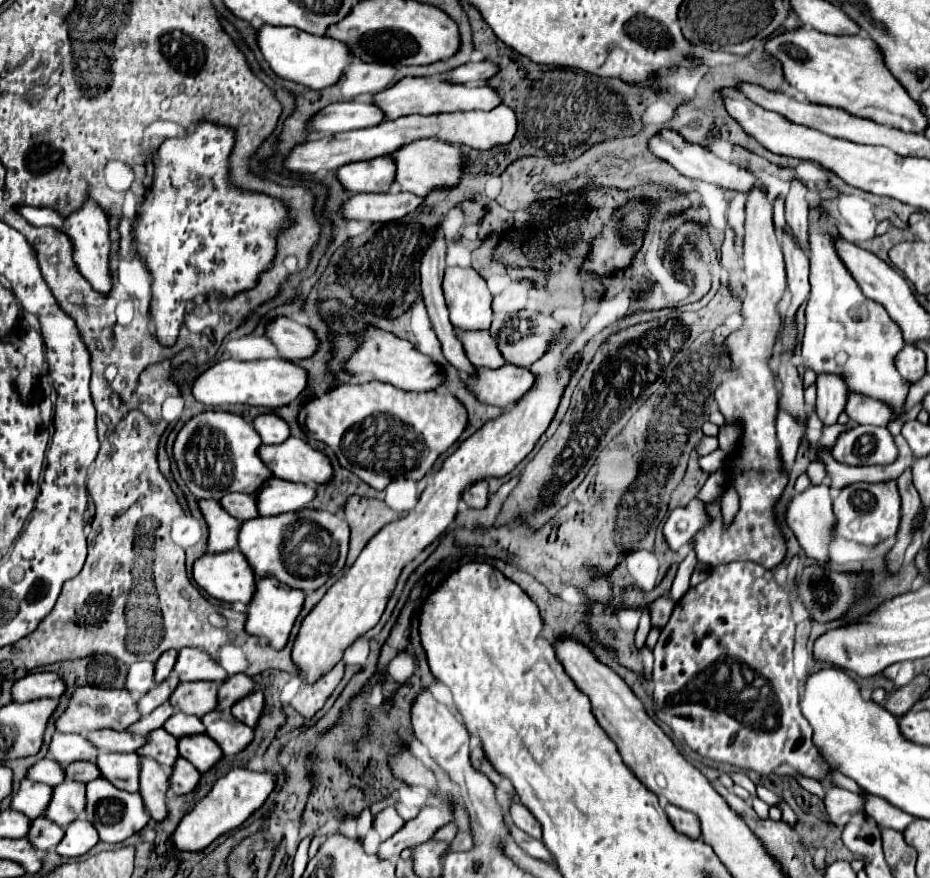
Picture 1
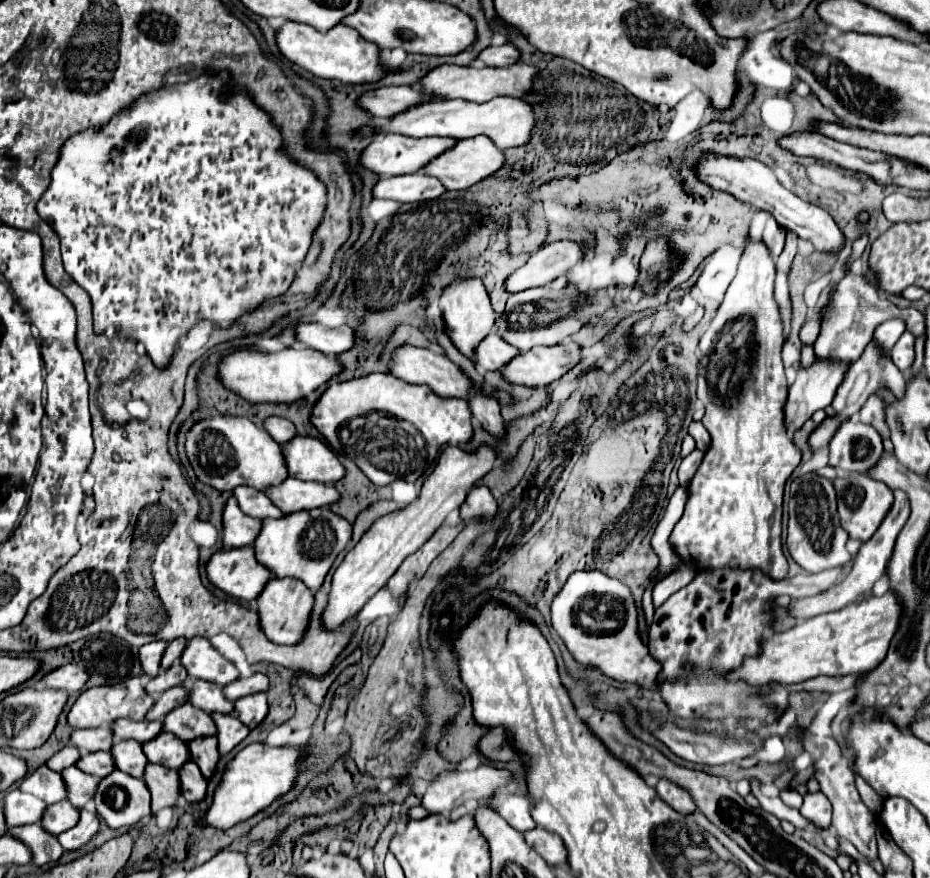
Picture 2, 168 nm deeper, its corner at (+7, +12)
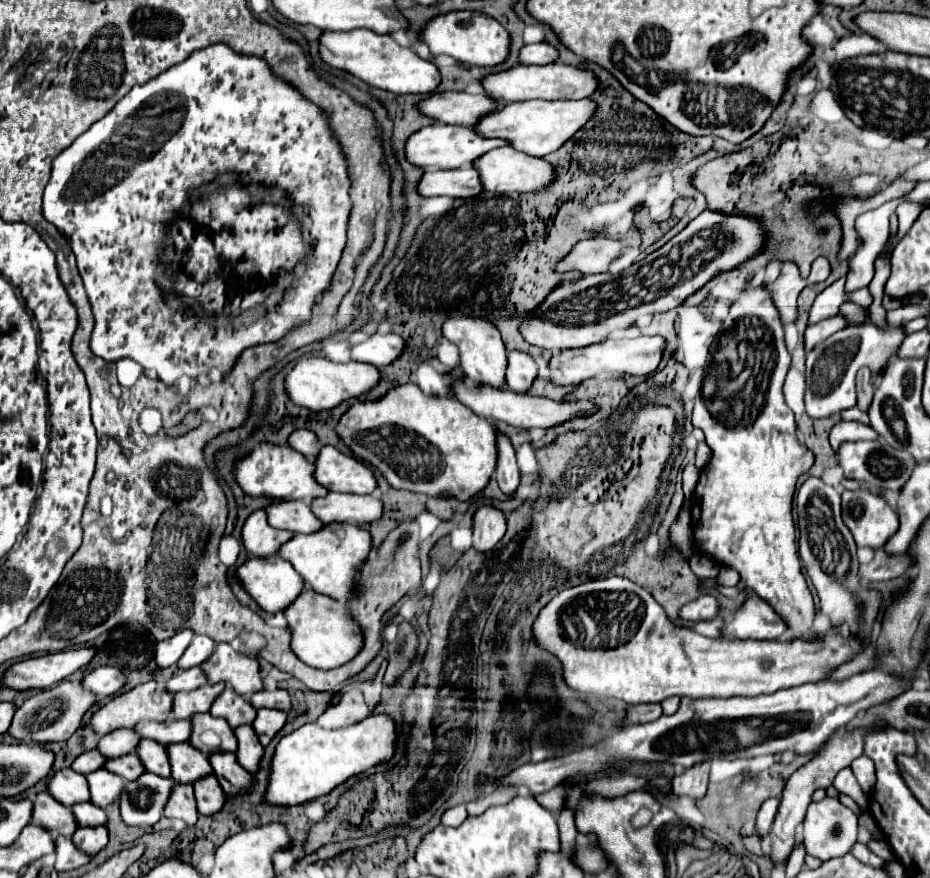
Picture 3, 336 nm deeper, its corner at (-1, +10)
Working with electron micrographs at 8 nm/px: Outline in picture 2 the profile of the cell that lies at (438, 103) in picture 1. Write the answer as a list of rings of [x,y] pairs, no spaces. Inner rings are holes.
[[[444,64],[434,70],[430,70],[422,80],[420,80],[420,90],[428,96],[444,96],[444,98],[462,98],[470,102],[488,102],[496,96],[512,96],[512,98],[522,98],[530,92],[534,92],[534,82],[538,78],[538,68],[532,64],[512,64],[504,68],[494,68],[494,66],[454,66],[454,64]]]

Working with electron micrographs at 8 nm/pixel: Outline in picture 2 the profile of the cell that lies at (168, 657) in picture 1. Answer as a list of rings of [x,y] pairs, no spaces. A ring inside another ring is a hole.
[[[176,638],[176,640],[172,640],[172,642],[168,644],[168,648],[166,648],[164,656],[162,656],[162,668],[164,668],[164,670],[170,668],[176,658],[182,656],[182,650],[186,648],[186,642],[188,642],[186,638]]]

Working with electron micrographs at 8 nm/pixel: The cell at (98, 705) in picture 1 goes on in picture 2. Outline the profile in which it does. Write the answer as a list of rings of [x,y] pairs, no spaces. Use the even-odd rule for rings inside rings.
[[[134,676],[112,686],[98,686],[98,688],[84,690],[68,714],[68,724],[74,728],[100,728],[100,726],[110,726],[118,718],[144,720],[150,706],[154,706],[154,698],[146,694],[140,678]]]

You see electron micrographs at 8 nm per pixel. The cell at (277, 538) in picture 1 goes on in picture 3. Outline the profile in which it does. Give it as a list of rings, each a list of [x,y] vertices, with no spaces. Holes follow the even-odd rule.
[[[334,522],[324,524],[320,530],[312,534],[294,534],[288,542],[284,542],[278,554],[288,560],[294,570],[302,576],[304,586],[312,588],[318,594],[326,594],[336,600],[348,600],[354,586],[354,568],[364,562],[372,548],[370,532],[356,524]]]

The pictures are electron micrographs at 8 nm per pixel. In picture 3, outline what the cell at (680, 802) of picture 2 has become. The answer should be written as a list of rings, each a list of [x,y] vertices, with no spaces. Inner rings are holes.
[[[710,762],[686,768],[682,774],[672,778],[672,792],[678,796],[690,796],[692,800],[704,798],[708,786],[708,772],[710,772]]]

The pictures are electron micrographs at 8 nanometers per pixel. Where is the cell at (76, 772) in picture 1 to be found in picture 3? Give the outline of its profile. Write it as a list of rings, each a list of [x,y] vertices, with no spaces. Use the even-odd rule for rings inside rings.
[[[130,752],[130,754],[122,756],[122,758],[110,758],[110,760],[106,760],[104,768],[108,772],[114,772],[114,774],[122,776],[124,780],[136,780],[144,772],[144,768],[142,768],[138,756],[134,756],[134,752]]]

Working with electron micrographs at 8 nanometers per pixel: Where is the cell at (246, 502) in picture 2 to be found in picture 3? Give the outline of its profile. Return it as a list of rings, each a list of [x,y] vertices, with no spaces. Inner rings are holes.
[[[302,500],[272,502],[264,510],[268,514],[268,524],[272,528],[282,528],[300,534],[308,534],[322,528],[322,522],[312,514],[310,506]]]

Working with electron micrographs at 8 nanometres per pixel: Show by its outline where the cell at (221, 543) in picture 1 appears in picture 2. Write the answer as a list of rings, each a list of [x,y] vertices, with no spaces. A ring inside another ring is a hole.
[[[230,498],[224,508],[224,546],[242,548],[250,546],[262,528],[262,520],[242,514],[238,500]]]

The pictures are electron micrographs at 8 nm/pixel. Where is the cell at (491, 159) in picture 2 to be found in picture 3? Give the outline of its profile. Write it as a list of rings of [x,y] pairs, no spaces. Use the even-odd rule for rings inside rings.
[[[502,146],[502,148],[486,152],[478,160],[474,160],[472,166],[478,170],[480,184],[482,184],[484,192],[498,192],[498,194],[538,192],[554,180],[554,168],[548,162],[544,162],[542,158],[534,158],[524,152],[518,152],[510,146]]]

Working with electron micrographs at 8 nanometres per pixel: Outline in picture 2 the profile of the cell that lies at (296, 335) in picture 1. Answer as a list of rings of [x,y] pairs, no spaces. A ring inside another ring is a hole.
[[[300,324],[296,330],[296,336],[306,346],[320,350],[328,356],[344,354],[352,350],[354,346],[354,328],[340,326],[340,328],[328,328],[324,324]]]

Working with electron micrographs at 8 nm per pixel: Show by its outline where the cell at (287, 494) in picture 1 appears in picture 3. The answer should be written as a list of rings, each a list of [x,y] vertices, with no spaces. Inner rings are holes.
[[[328,492],[312,500],[312,512],[322,522],[354,522],[368,524],[382,516],[382,502],[376,496],[354,496],[342,492]]]

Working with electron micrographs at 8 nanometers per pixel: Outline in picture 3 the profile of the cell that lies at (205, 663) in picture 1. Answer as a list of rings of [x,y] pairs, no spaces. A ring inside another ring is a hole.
[[[218,644],[210,658],[200,664],[200,668],[210,684],[226,682],[242,696],[262,690],[258,660],[240,654],[230,644]]]

